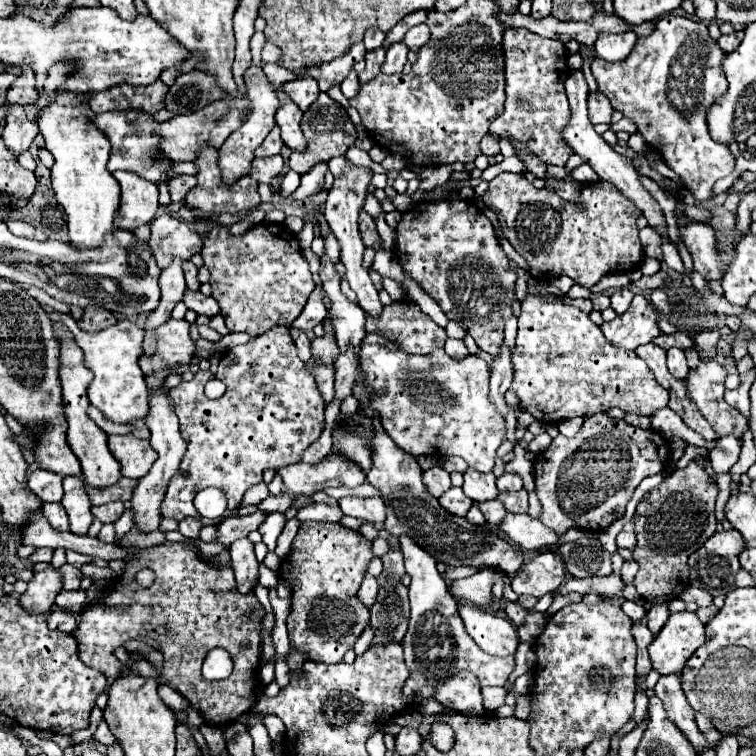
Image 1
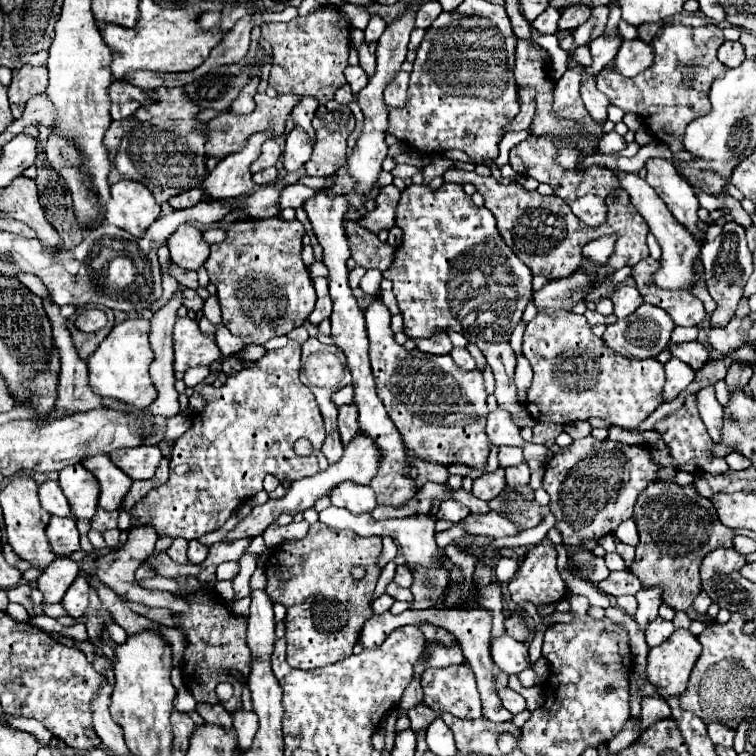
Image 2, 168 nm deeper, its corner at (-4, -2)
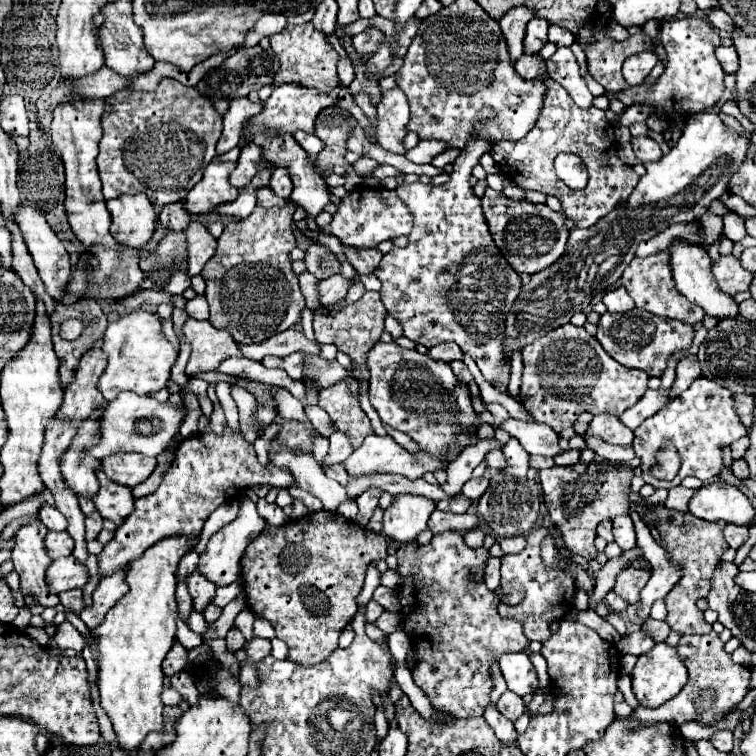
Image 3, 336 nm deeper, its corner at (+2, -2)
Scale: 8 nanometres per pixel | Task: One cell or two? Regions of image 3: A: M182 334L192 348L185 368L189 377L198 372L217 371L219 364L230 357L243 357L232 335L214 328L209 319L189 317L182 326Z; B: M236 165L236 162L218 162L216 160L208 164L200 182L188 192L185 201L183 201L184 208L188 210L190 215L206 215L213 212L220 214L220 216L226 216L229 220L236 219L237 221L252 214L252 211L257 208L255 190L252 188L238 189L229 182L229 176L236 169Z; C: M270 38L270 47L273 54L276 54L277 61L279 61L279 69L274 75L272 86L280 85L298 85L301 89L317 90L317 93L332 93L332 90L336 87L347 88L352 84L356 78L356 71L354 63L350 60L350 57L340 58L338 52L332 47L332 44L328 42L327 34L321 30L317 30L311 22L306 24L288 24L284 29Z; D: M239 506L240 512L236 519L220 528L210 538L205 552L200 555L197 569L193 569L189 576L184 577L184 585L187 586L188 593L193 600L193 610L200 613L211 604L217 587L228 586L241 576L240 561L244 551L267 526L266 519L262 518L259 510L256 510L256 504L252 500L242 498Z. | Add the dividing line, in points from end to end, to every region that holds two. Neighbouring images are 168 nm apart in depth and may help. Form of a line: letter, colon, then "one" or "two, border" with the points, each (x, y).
A: one
B: two, border (239, 189), (239, 193), (233, 199), (216, 205), (210, 211)
C: two, border (340, 58), (336, 65), (336, 74), (342, 86)
D: two, border (197, 569), (207, 577), (216, 587)

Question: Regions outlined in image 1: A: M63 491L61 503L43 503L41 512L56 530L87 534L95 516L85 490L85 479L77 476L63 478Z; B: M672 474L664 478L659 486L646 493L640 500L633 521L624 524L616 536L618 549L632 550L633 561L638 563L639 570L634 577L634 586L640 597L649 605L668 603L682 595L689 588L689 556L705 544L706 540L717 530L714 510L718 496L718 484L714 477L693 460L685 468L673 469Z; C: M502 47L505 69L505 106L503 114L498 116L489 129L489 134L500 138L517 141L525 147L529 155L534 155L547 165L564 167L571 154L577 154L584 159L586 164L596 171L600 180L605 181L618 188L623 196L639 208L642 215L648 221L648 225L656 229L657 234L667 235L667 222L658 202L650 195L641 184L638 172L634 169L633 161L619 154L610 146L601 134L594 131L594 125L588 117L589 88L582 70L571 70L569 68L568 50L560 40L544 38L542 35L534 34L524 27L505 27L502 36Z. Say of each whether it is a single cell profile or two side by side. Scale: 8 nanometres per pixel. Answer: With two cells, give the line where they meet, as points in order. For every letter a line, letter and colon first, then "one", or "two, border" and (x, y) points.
A: two, border (61, 503), (68, 518), (69, 530)
B: two, border (633, 521), (636, 542), (632, 550)
C: two, border (573, 71), (563, 82), (570, 114), (567, 122), (560, 129), (563, 142), (573, 152)

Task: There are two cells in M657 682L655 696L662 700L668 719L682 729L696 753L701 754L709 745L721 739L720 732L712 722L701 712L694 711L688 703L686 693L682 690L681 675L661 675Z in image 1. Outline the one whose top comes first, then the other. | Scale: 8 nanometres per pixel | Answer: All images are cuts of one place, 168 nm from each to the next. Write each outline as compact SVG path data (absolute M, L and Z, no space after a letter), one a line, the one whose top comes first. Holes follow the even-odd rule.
M661 675L654 688L655 696L658 696L664 704L668 719L675 726L682 729L682 733L694 746L694 751L701 754L709 743L705 740L695 721L695 711L692 709L682 690L681 675Z
M695 711L695 721L709 745L717 743L721 739L720 732L714 728L712 722L706 716L703 716L701 712Z

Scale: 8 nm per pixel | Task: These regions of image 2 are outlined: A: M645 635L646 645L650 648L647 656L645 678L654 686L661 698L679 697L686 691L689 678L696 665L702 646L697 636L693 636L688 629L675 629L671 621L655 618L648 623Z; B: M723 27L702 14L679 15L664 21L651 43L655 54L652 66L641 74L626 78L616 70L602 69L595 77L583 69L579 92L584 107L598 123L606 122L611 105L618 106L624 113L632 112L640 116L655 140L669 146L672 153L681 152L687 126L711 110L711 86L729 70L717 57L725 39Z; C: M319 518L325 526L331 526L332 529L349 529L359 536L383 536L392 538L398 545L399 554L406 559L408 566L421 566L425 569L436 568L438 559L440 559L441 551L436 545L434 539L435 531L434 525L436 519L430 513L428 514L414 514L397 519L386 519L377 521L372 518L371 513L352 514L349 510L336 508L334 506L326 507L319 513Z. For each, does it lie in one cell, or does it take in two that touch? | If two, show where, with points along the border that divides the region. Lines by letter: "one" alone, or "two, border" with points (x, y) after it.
A: two, border (674, 628), (666, 639), (650, 648)
B: two, border (595, 77), (597, 88), (611, 104)
C: one

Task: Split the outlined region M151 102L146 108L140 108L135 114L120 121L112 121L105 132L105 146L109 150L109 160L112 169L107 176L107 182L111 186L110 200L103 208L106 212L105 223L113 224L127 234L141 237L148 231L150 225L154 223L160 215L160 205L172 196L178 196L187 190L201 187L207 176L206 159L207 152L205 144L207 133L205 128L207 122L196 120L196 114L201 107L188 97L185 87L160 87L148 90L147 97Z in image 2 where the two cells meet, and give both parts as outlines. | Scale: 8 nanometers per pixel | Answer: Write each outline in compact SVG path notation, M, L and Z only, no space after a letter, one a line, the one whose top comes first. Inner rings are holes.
M160 87L148 90L151 102L135 114L112 121L105 132L112 169L107 182L112 187L122 180L133 180L146 186L161 205L172 196L201 187L207 176L205 144L207 122L196 120L201 107L188 97L185 87Z
M133 180L116 182L110 189L110 200L103 208L105 223L113 224L127 234L141 237L160 215L160 205L146 186Z

